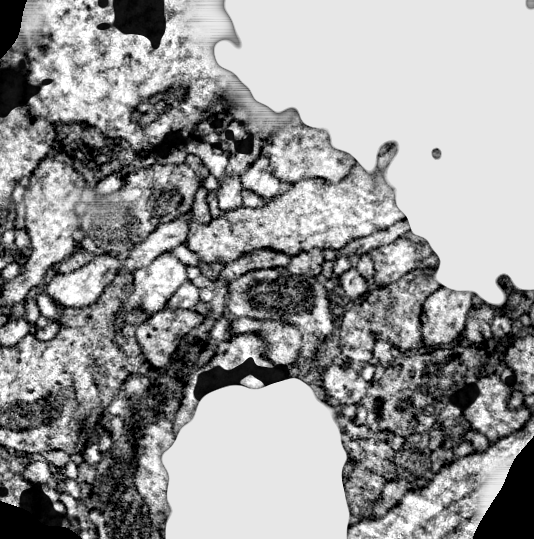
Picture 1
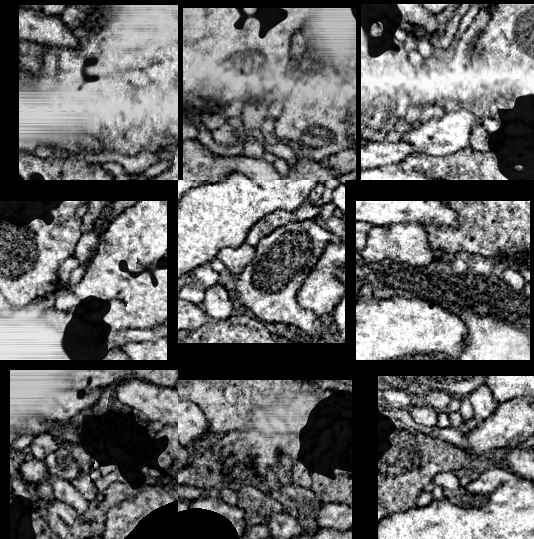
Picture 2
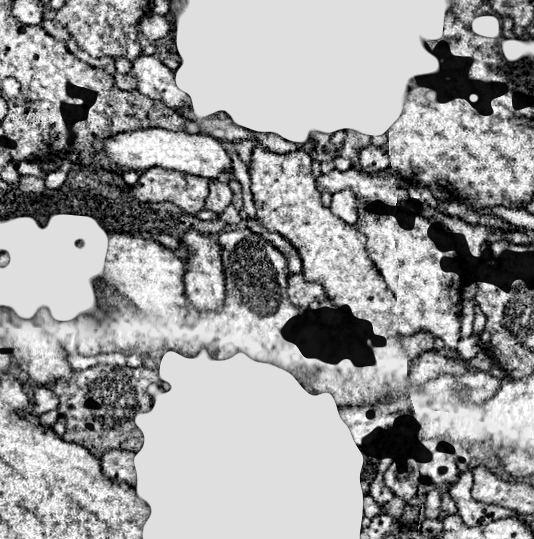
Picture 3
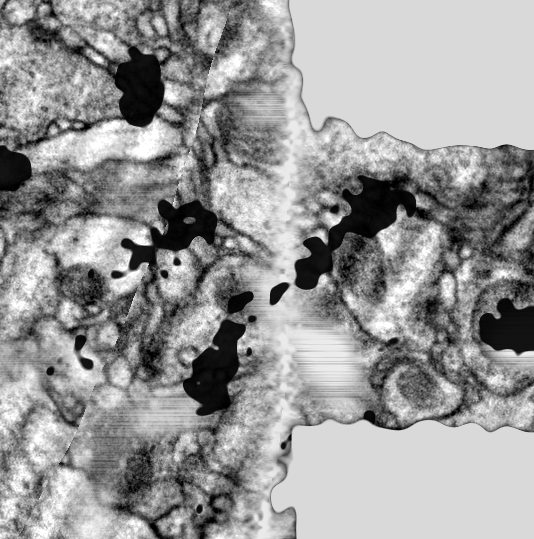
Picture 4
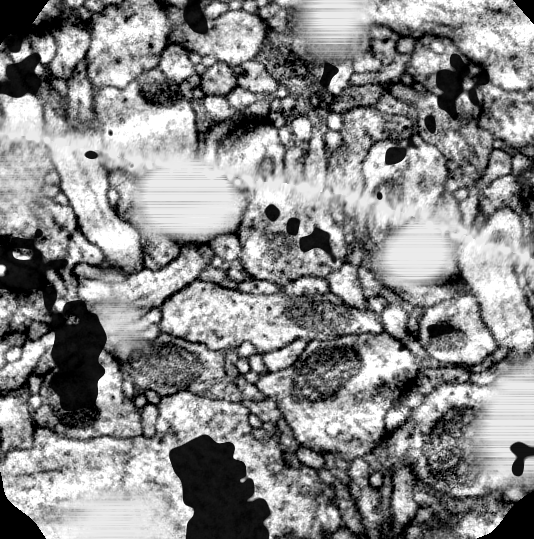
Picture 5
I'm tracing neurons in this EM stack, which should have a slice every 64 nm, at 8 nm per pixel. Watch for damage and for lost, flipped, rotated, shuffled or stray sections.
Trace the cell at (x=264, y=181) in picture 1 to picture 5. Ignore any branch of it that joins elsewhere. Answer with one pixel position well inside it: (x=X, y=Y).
(x=277, y=360)

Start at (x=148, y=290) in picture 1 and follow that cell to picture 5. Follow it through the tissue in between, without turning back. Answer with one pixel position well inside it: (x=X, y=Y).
(x=86, y=184)

